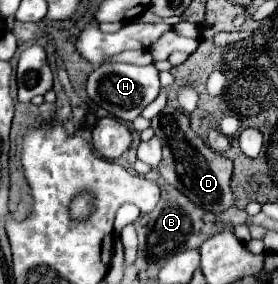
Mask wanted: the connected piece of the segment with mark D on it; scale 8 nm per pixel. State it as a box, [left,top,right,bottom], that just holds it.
[151,106,235,214]

